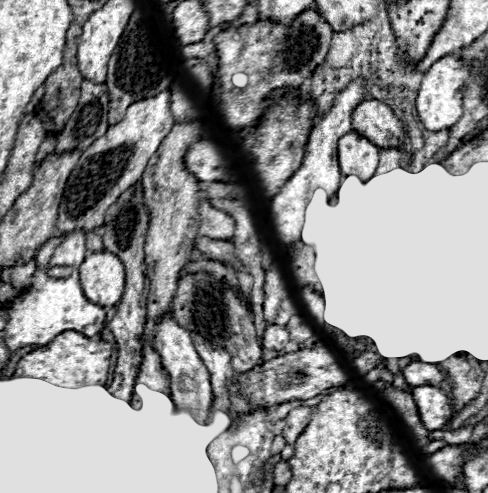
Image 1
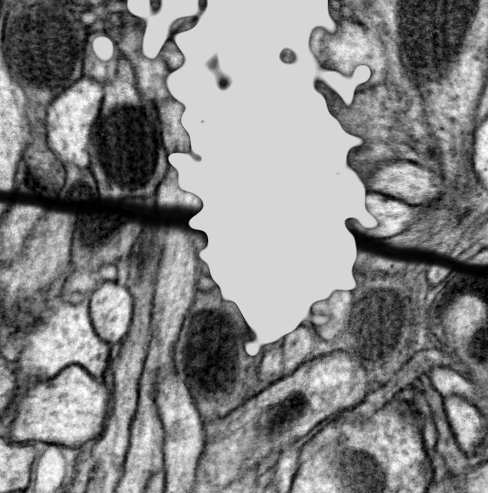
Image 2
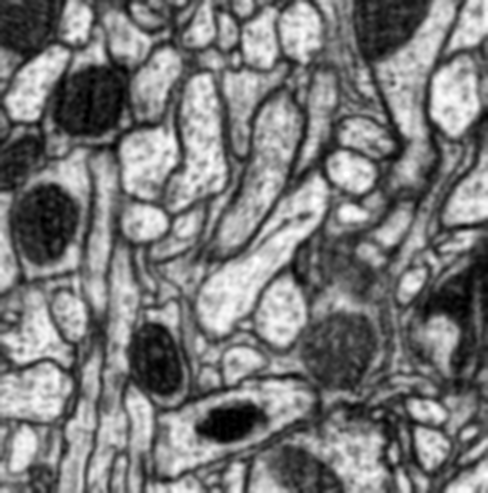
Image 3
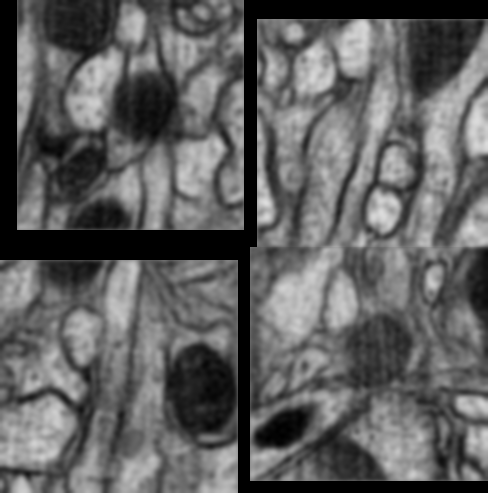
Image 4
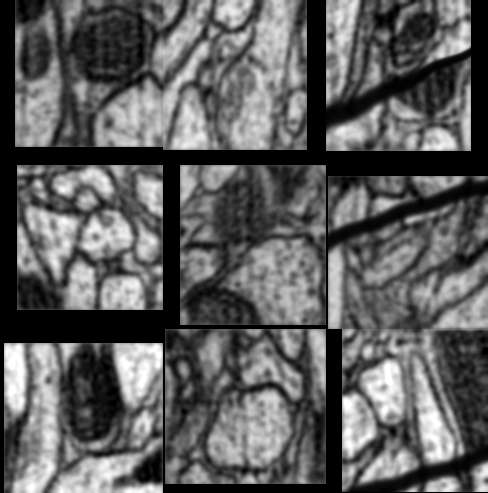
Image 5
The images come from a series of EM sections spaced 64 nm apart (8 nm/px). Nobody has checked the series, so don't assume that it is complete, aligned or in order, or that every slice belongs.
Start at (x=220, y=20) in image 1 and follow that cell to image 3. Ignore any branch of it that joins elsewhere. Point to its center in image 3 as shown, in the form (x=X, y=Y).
(x=228, y=31)

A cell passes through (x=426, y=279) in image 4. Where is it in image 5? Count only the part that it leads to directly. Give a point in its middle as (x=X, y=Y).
(x=296, y=108)

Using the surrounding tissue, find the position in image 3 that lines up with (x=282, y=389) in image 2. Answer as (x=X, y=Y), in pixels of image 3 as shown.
(x=229, y=397)

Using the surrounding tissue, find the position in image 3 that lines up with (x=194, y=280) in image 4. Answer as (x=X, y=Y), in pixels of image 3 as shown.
(x=157, y=261)

